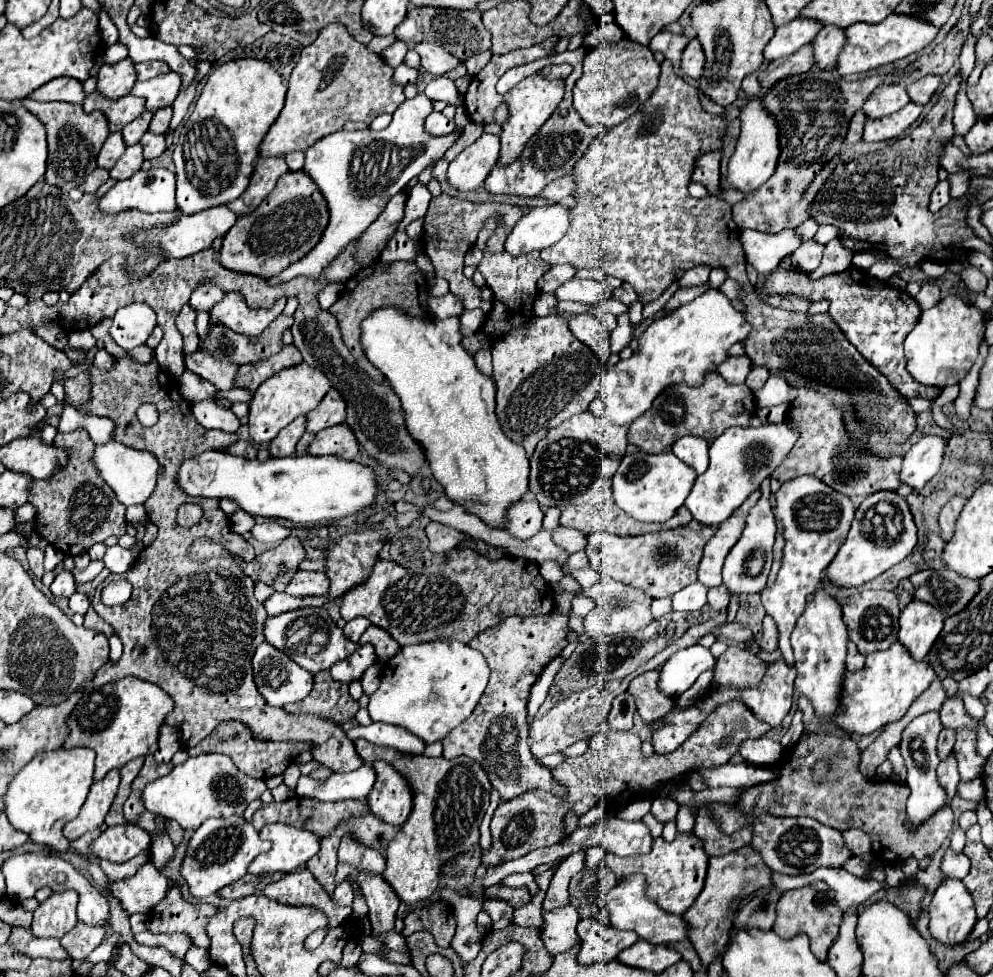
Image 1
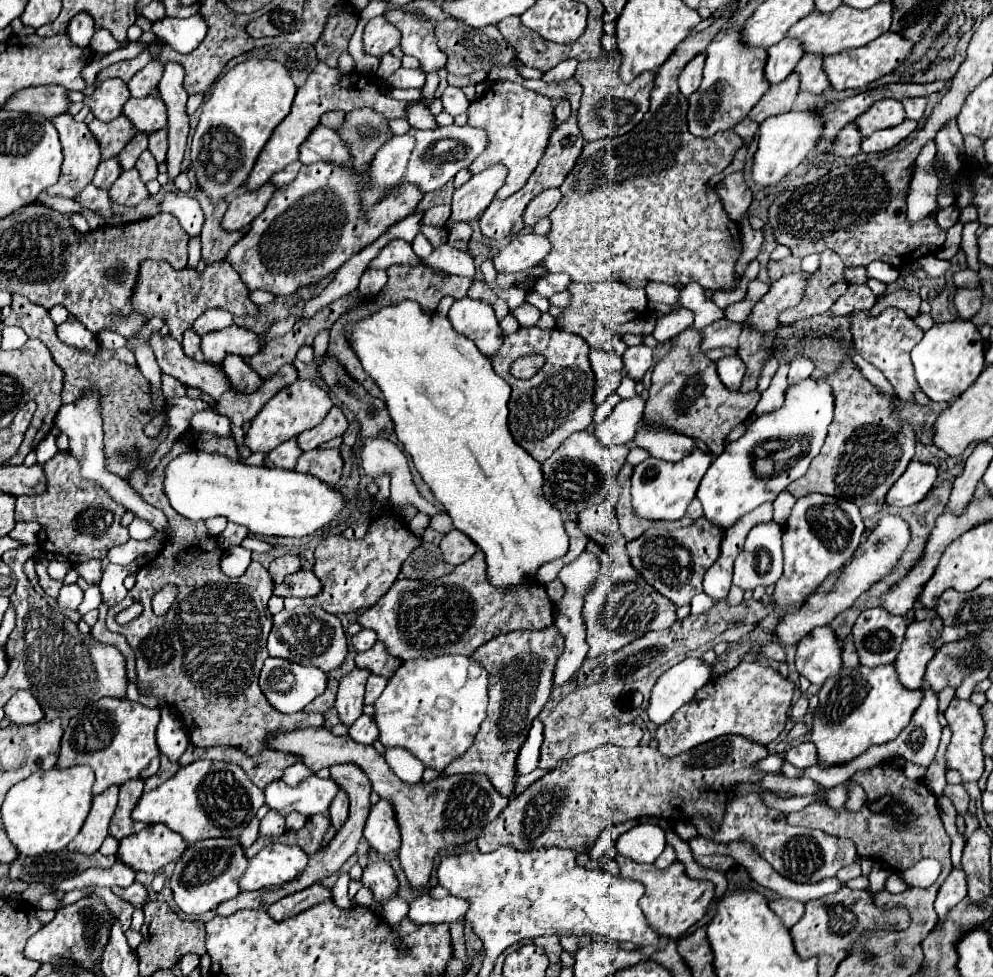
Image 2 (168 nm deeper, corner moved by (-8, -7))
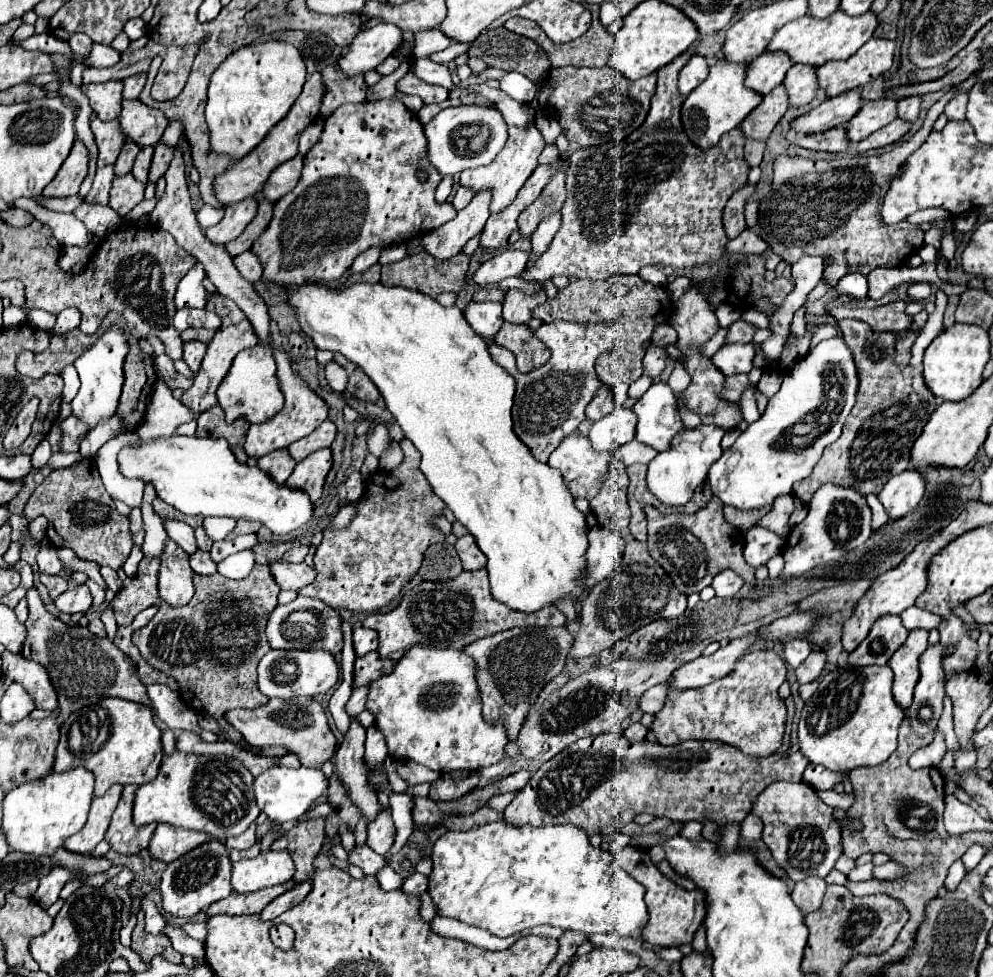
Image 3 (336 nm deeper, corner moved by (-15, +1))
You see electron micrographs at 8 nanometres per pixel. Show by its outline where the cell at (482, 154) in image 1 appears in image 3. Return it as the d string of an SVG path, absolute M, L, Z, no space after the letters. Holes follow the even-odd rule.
M481 191L473 197L473 201L457 213L457 217L439 229L427 233L421 239L421 247L425 253L435 257L437 261L447 261L463 251L465 243L479 235L489 217L491 193Z

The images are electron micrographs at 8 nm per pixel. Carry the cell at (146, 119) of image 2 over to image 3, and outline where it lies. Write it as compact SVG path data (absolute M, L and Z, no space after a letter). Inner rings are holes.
M139 99L123 101L123 111L119 115L119 125L125 139L137 143L139 147L157 145L163 131L167 129L167 117L159 109L151 109Z

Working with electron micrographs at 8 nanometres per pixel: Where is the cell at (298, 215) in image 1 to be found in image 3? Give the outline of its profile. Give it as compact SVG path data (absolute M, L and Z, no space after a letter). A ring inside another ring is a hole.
M389 97L389 99L379 99L379 101L363 101L363 103L357 103L357 105L355 103L345 103L345 105L337 107L333 111L333 115L329 115L325 119L325 127L323 127L323 135L319 137L319 143L315 143L315 147L311 147L311 151L305 155L305 159L303 159L303 175L301 175L297 187L275 203L273 219L269 223L267 231L251 247L251 251L263 263L263 279L279 283L279 285L281 283L283 285L289 285L289 283L297 283L299 285L299 283L305 283L305 281L331 283L331 281L341 279L345 275L345 271L351 267L351 263L355 261L355 257L361 255L363 251L367 251L371 247L405 245L411 239L427 235L429 231L433 231L433 229L445 225L447 221L451 221L457 215L457 211L455 211L455 207L451 203L437 203L435 201L435 189L437 189L437 185L439 185L441 179L439 179L439 173L435 171L435 167L431 167L431 163L427 163L427 155L423 155L423 151L427 151L427 137L423 135L423 125L419 123L417 113L409 111L399 97ZM419 169L425 169L429 173L429 177L427 177L425 183L421 183L417 179L417 171Z

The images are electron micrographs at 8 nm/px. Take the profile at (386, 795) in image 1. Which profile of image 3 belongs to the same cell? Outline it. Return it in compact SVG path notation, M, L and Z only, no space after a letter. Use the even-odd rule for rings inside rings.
M385 809L381 815L367 825L367 847L371 847L375 853L385 855L395 841L395 825L391 819L391 811Z

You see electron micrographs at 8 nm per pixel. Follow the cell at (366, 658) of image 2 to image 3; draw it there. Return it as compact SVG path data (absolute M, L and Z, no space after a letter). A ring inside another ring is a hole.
M375 651L367 653L365 657L357 657L355 659L355 669L353 669L353 687L361 687L361 685L367 685L367 683L373 683L379 677L391 673L393 667L395 667L393 661L379 659L379 655Z

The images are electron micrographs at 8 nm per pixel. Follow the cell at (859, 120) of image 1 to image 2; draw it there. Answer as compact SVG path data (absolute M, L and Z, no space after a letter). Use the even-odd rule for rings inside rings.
M848 123L838 135L836 141L830 145L830 153L842 155L842 157L852 157L860 153L860 143L862 143L862 135L860 129L856 127L856 123Z

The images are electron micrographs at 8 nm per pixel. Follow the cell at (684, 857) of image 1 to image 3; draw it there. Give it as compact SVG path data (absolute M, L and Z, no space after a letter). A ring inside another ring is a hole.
M625 847L623 851L615 853L615 859L635 881L639 881L647 889L645 903L647 903L647 911L649 911L649 921L643 927L643 933L639 933L639 937L655 949L689 945L695 931L699 929L699 925L703 921L703 913L705 913L705 903L703 903L705 895L703 895L703 891L699 891L699 889L685 891L685 889L677 887L675 883L671 883L669 879L665 879L659 873L659 869L651 863L647 851L643 851L643 849Z

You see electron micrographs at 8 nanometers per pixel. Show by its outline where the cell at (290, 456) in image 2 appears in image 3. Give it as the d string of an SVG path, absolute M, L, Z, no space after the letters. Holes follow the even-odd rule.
M279 449L279 451L271 451L265 457L261 457L257 461L257 467L261 471L267 471L275 483L285 483L295 467L295 461L291 459L287 449Z

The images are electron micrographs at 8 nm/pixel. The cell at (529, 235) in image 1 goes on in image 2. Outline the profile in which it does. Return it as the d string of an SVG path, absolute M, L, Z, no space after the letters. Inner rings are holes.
M524 233L518 235L514 241L510 241L494 259L494 267L500 273L518 273L526 271L534 265L540 265L544 261L544 255L548 255L550 243L548 235L538 233Z

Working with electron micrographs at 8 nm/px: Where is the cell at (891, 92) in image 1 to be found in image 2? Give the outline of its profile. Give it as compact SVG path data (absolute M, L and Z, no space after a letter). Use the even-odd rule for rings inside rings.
M882 99L876 101L864 115L856 119L860 133L864 137L872 135L878 129L888 129L904 121L904 105L896 99Z

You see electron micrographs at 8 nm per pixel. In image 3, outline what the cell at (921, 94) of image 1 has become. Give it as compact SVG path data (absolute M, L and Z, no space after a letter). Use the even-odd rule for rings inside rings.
M903 97L903 99L897 101L897 117L913 123L919 117L919 107L921 107L919 97Z

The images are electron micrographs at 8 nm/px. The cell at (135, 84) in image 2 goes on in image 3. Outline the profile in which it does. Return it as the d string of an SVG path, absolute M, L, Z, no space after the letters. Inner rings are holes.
M145 73L123 79L123 99L137 99L141 89L143 89L143 85L145 85L145 79L147 79Z

